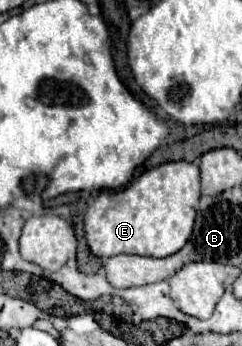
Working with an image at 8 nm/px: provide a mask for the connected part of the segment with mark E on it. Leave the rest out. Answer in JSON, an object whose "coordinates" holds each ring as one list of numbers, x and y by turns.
{"coordinates":[[186,160,160,164,122,190,100,192,84,214,86,242,92,254,102,260,98,272,103,271,106,276,104,260,108,256,140,254,164,258,178,252,192,234,198,200,200,170,198,164]]}

